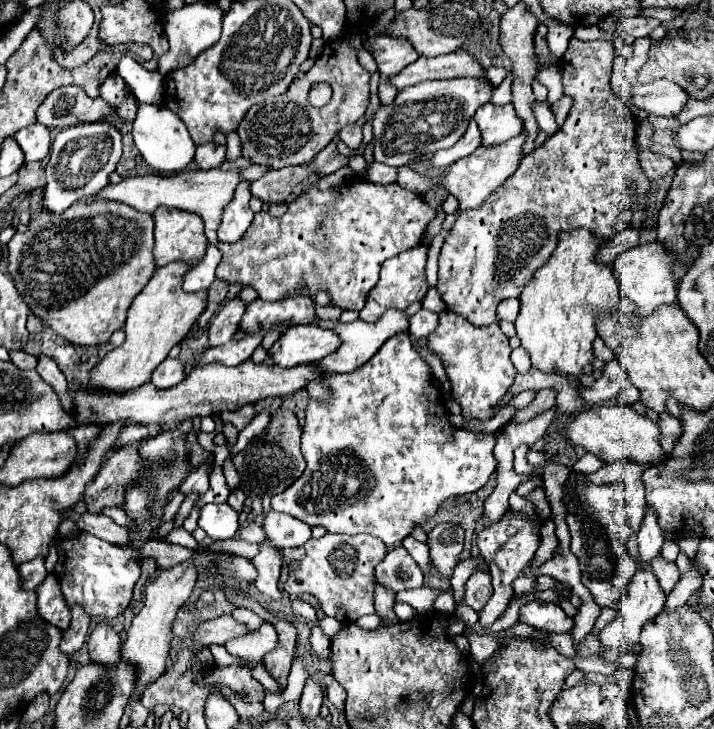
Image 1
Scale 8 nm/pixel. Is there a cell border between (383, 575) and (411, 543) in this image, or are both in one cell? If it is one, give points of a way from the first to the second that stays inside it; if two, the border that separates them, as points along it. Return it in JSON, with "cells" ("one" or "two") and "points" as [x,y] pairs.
{"cells":"two","points":[[402,546],[408,551],[408,554],[410,554],[410,556],[418,563],[419,569],[422,571],[424,577]]}

